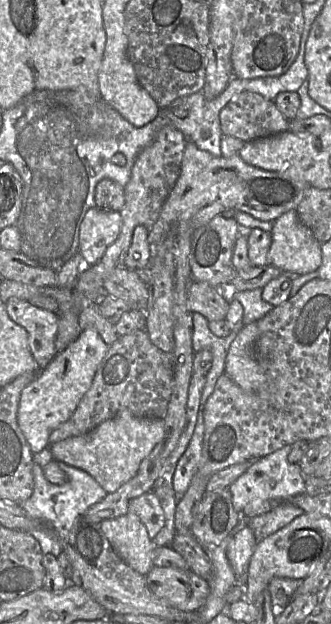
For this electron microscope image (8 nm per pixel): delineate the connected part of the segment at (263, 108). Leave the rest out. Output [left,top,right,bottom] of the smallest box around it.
[219,91,289,142]

